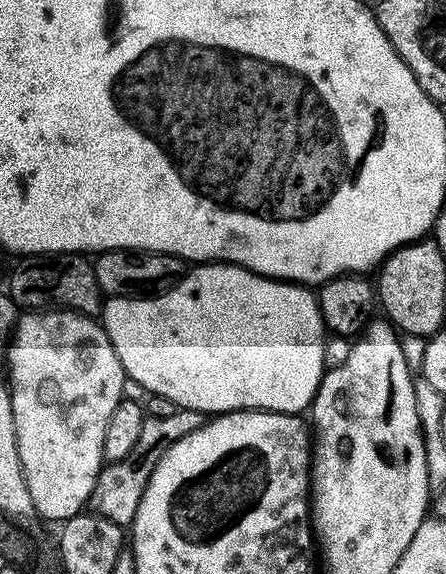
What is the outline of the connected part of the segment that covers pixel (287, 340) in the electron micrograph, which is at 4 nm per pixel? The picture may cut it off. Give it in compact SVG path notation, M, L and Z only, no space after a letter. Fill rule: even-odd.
M203 263L188 272L167 292L145 297L107 297L101 310L101 324L107 337L113 343L113 351L117 351L117 359L121 359L124 374L147 389L148 393L156 393L159 397L169 399L180 410L194 411L204 415L222 415L236 411L270 411L273 413L302 414L315 399L315 392L325 372L323 363L323 342L325 326L321 319L319 302L310 288L289 281L277 281L273 277L263 277L240 265L226 263Z

